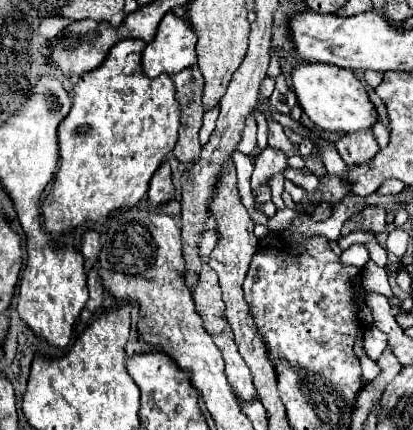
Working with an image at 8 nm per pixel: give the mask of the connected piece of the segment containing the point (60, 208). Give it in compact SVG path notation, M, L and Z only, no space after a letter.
M121 40L105 62L79 78L71 114L57 128L59 168L41 204L45 228L59 236L83 220L105 222L109 212L137 204L149 180L177 142L181 106L169 74L149 78L141 70L143 40Z

